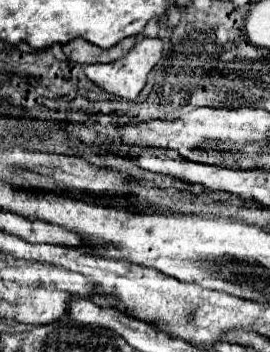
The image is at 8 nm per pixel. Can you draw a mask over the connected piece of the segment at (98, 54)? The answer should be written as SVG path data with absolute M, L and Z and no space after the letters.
M134 36L120 40L112 48L92 46L88 40L76 38L76 40L68 42L68 44L64 44L62 50L64 50L66 58L70 58L70 60L78 60L80 64L94 64L94 62L114 62L114 60L122 58L134 44L136 44Z

